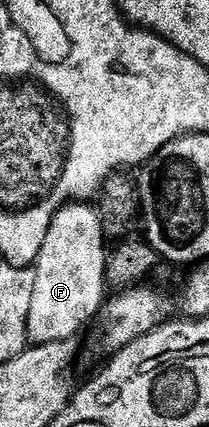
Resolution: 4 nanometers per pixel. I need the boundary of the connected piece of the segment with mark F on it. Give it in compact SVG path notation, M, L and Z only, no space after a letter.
M70 201L56 211L36 258L33 296L28 299L28 335L33 344L77 336L87 319L101 314L106 302L106 232L100 213L84 201Z

